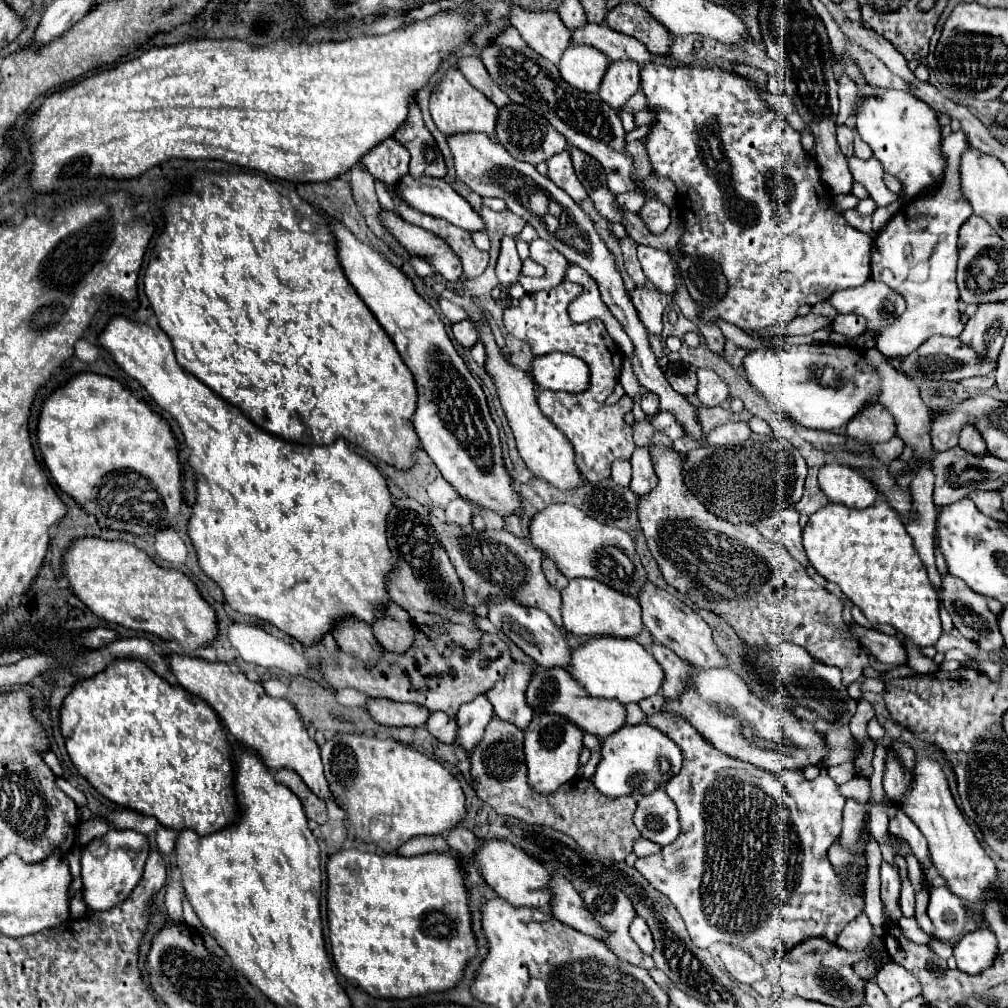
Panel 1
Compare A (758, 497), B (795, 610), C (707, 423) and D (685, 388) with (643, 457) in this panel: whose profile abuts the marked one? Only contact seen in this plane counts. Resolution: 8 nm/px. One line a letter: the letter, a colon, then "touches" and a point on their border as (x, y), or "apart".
A: apart
B: touches (656, 476)
C: apart
D: apart

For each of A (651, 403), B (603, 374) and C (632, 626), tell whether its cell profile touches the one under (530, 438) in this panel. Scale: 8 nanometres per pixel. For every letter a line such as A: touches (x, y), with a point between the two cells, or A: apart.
A: apart
B: touches (562, 432)
C: apart

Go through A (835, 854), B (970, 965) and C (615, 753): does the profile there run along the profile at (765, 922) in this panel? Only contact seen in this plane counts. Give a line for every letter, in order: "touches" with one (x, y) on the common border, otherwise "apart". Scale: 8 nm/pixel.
A: touches (827, 856)
B: apart
C: touches (674, 742)

